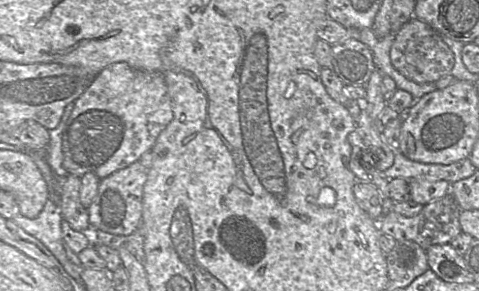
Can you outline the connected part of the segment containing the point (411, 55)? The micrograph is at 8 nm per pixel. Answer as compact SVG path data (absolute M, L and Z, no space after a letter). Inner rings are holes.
M415 16L396 33L390 60L404 77L419 84L436 83L443 76L450 75L455 63L453 52L440 35Z

